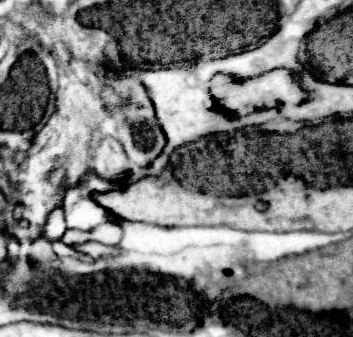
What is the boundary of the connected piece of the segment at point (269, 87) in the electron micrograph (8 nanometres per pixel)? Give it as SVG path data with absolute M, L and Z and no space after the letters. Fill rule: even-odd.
M284 67L260 73L256 77L244 79L244 81L240 81L238 77L232 77L232 75L218 73L212 79L210 93L212 93L212 101L216 101L216 105L220 105L220 109L224 109L226 113L232 113L232 117L242 117L248 109L300 105L300 103L304 103L310 97L310 91L306 87L302 87L300 81L296 81L294 71L284 69Z

